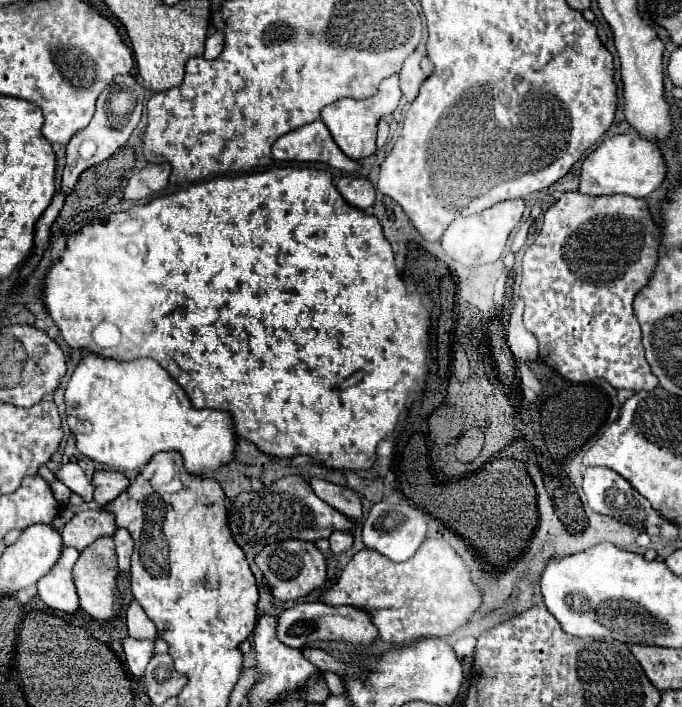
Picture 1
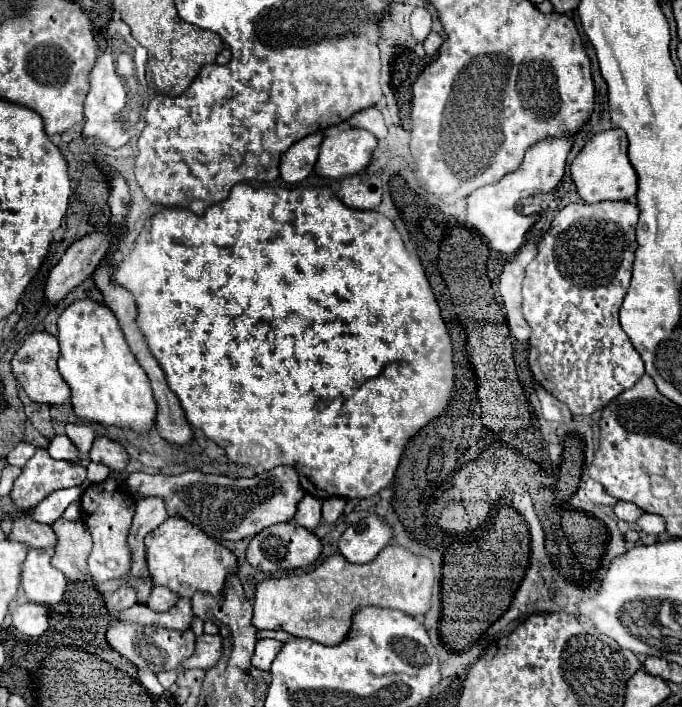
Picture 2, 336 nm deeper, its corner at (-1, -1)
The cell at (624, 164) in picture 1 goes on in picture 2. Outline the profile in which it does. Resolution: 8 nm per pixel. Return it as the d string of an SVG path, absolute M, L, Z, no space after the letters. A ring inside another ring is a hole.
M620 129L596 133L582 147L578 157L570 165L570 173L572 173L572 179L576 183L578 195L586 203L598 203L598 201L606 201L606 199L612 199L612 201L634 199L636 189L638 189L638 177L636 177L634 167L630 165L626 149L628 149L628 139L626 139L626 133Z

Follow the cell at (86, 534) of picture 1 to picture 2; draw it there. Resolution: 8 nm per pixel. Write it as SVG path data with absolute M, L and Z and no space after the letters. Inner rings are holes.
M28 513L14 517L14 529L8 535L8 539L26 543L28 547L54 547L56 545L56 533L52 533L52 525L32 521Z

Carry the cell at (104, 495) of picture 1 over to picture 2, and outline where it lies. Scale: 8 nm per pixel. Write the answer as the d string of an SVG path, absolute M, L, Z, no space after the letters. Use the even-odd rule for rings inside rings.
M98 437L90 449L90 459L94 463L106 465L114 473L122 473L128 465L128 453L120 443L114 443L106 437Z

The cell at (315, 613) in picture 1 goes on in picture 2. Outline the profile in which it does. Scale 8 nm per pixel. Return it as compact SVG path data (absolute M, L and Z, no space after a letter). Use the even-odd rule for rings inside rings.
M202 635L196 639L196 651L192 657L188 657L182 667L184 669L210 669L216 665L216 661L222 657L224 639L220 635Z

